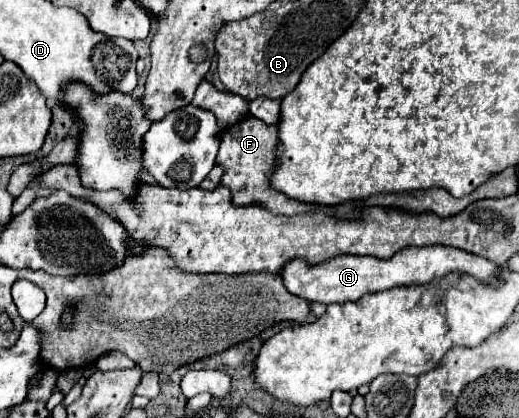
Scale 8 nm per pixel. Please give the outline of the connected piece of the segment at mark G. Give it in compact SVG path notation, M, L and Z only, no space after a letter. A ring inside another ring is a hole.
M425 246L425 248L405 248L389 260L379 260L373 256L335 256L333 260L321 264L309 264L307 260L297 258L289 260L289 264L285 264L285 268L281 268L279 274L283 276L285 288L299 298L321 304L343 304L347 300L359 300L369 292L381 292L409 284L427 284L429 280L443 278L453 270L465 272L485 284L491 284L495 280L497 268L499 266L489 262L487 258L475 256L459 248Z

